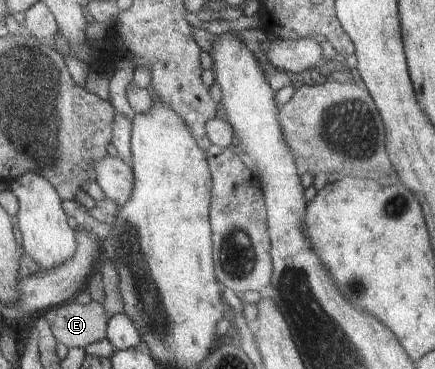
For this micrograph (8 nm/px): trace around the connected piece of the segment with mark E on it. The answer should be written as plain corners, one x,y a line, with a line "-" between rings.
71,300
64,305
48,309
42,317
50,322
58,342
62,342
69,350
86,349
90,344
108,338
110,317
105,307
97,301
82,305

